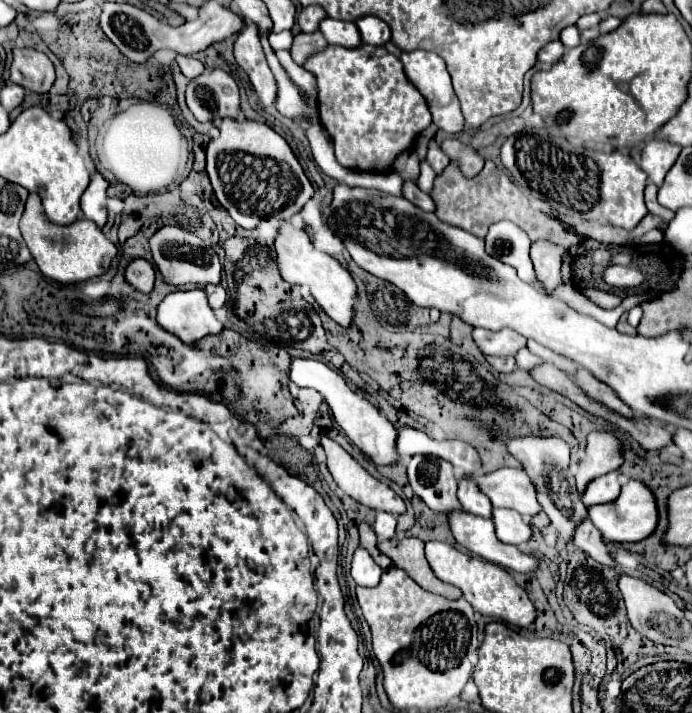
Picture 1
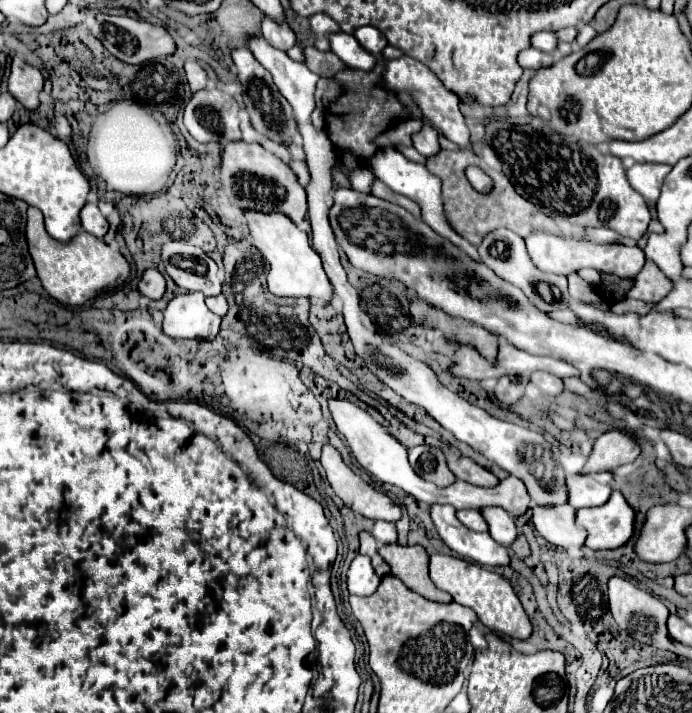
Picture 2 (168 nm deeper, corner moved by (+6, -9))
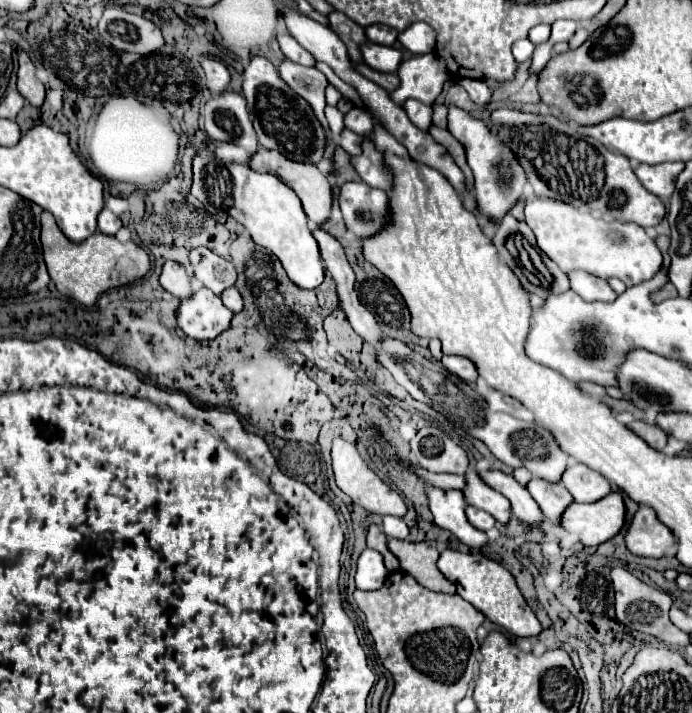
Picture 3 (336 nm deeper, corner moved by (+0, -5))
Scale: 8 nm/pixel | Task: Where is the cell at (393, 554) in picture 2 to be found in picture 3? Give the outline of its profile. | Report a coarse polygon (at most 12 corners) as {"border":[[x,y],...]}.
{"border":[[390,538],[388,548],[418,584],[456,594],[436,568],[436,542]]}

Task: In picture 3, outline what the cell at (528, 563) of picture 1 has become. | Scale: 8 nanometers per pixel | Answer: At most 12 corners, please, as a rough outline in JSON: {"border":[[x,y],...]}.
{"border":[[426,488],[436,526],[468,548],[484,548],[488,536],[466,516],[462,492]]}

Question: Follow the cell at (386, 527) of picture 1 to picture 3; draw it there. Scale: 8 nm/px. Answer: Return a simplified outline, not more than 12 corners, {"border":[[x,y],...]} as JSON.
{"border":[[384,516],[384,534],[388,538],[408,538],[408,526],[402,518]]}

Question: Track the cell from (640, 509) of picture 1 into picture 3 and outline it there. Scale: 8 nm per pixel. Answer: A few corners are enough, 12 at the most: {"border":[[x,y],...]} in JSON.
{"border":[[620,492],[572,502],[562,528],[586,546],[612,540],[626,522]]}

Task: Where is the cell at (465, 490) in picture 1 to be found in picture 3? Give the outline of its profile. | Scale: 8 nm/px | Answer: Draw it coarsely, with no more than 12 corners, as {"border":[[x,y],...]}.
{"border":[[466,506],[472,526],[484,532],[494,528],[496,520],[484,510]]}

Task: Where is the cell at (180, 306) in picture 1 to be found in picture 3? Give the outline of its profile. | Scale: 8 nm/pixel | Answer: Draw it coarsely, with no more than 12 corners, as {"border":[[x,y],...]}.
{"border":[[200,288],[178,306],[178,328],[212,340],[234,314]]}

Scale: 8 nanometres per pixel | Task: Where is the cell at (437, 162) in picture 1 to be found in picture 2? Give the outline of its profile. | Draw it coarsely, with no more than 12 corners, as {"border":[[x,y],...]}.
{"border":[[424,122],[412,136],[414,148],[422,156],[440,152],[438,130]]}

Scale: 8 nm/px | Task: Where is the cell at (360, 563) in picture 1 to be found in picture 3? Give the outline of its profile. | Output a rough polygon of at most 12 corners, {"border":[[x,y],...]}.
{"border":[[364,550],[356,562],[356,588],[382,588],[388,570],[380,552]]}

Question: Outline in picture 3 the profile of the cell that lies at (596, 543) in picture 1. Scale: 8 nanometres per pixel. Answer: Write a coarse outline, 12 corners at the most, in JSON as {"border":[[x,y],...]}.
{"border":[[530,480],[526,486],[542,514],[556,526],[574,502],[562,484]]}

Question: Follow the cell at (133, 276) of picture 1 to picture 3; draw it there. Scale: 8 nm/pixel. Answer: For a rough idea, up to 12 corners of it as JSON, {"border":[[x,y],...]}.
{"border":[[166,262],[160,286],[178,298],[192,294],[190,274],[176,262]]}

